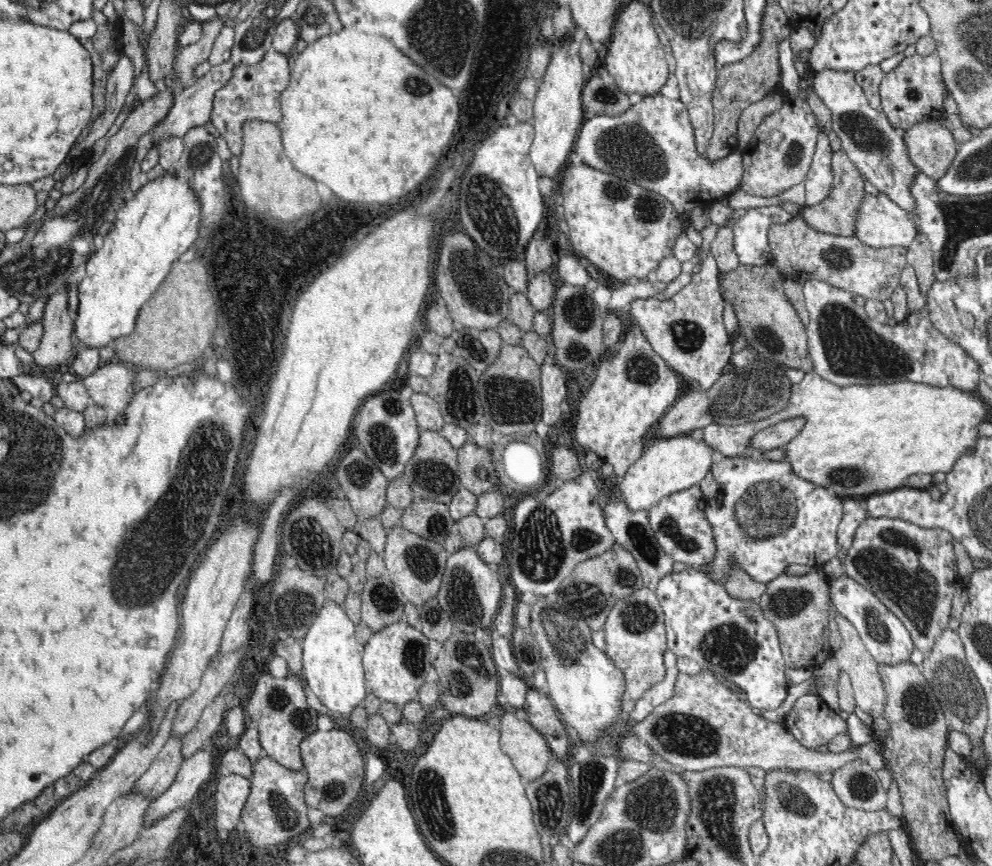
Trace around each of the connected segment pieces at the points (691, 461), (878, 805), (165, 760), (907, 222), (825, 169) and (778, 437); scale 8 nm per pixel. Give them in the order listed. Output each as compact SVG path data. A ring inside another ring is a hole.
M689 434L678 435L670 438L656 438L653 439L644 451L644 455L626 472L626 475L622 478L618 478L620 489L620 500L624 501L628 505L628 509L633 511L645 510L649 511L652 506L656 506L656 503L662 498L667 497L669 494L680 492L680 490L686 490L692 486L699 484L700 480L712 472L714 464L714 448L712 445L708 445L704 440L695 440Z
M852 760L833 772L833 791L842 805L860 811L886 809L886 791L876 771L863 760Z
M182 736L170 737L158 756L152 760L150 768L136 780L130 793L142 793L155 800L172 786L185 759L182 757Z
M883 192L864 194L856 214L854 236L874 248L910 246L917 234L916 218Z
M818 132L816 152L805 180L805 206L814 206L829 195L833 183L832 154L827 135Z
M802 417L783 420L778 424L760 430L752 440L752 447L762 451L782 448L792 438L796 438L796 434L800 434L802 428L804 428Z

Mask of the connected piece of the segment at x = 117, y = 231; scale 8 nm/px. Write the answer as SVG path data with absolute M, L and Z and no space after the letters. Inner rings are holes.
M173 169L166 171L161 179L147 181L134 197L131 195L114 214L114 224L106 234L102 247L95 250L84 263L86 274L78 284L79 305L74 320L74 334L84 347L106 348L114 346L114 341L120 337L132 335L140 308L151 298L159 286L169 275L173 262L176 261L198 238L200 228L201 206L195 190L173 174Z

